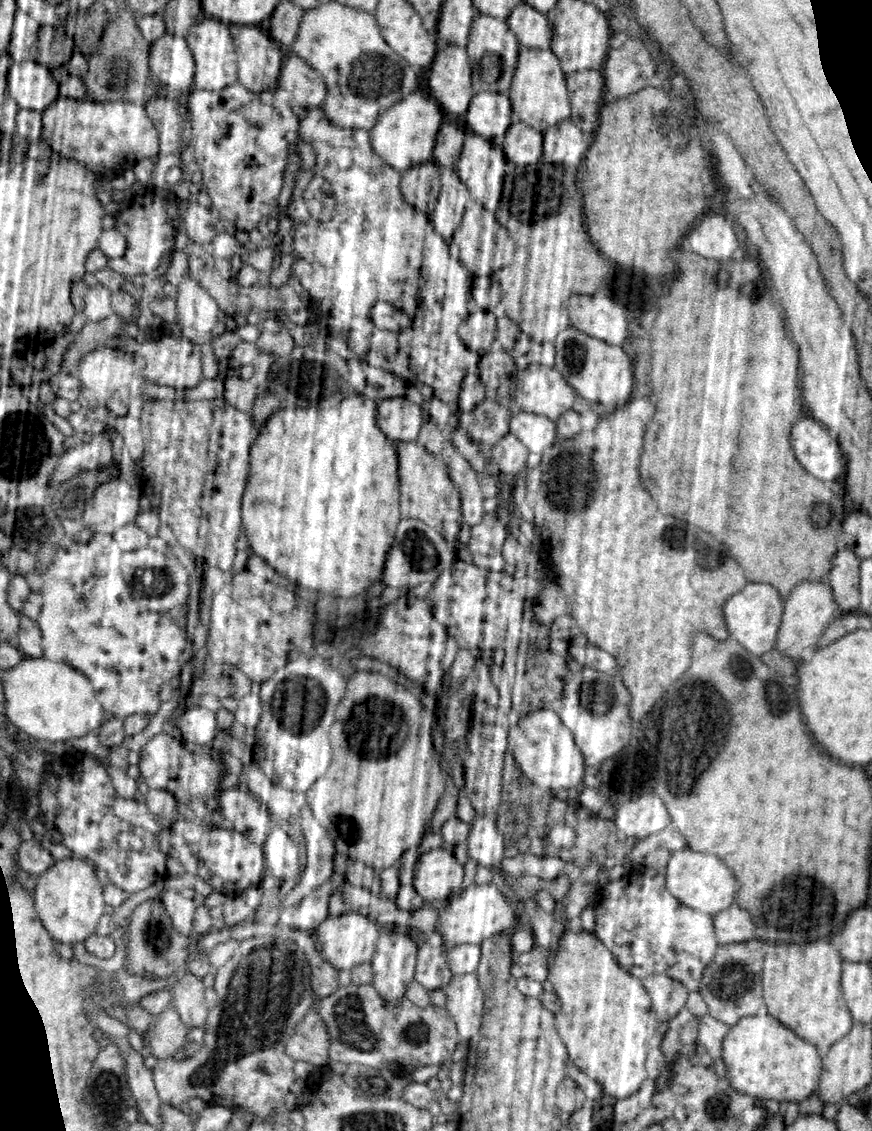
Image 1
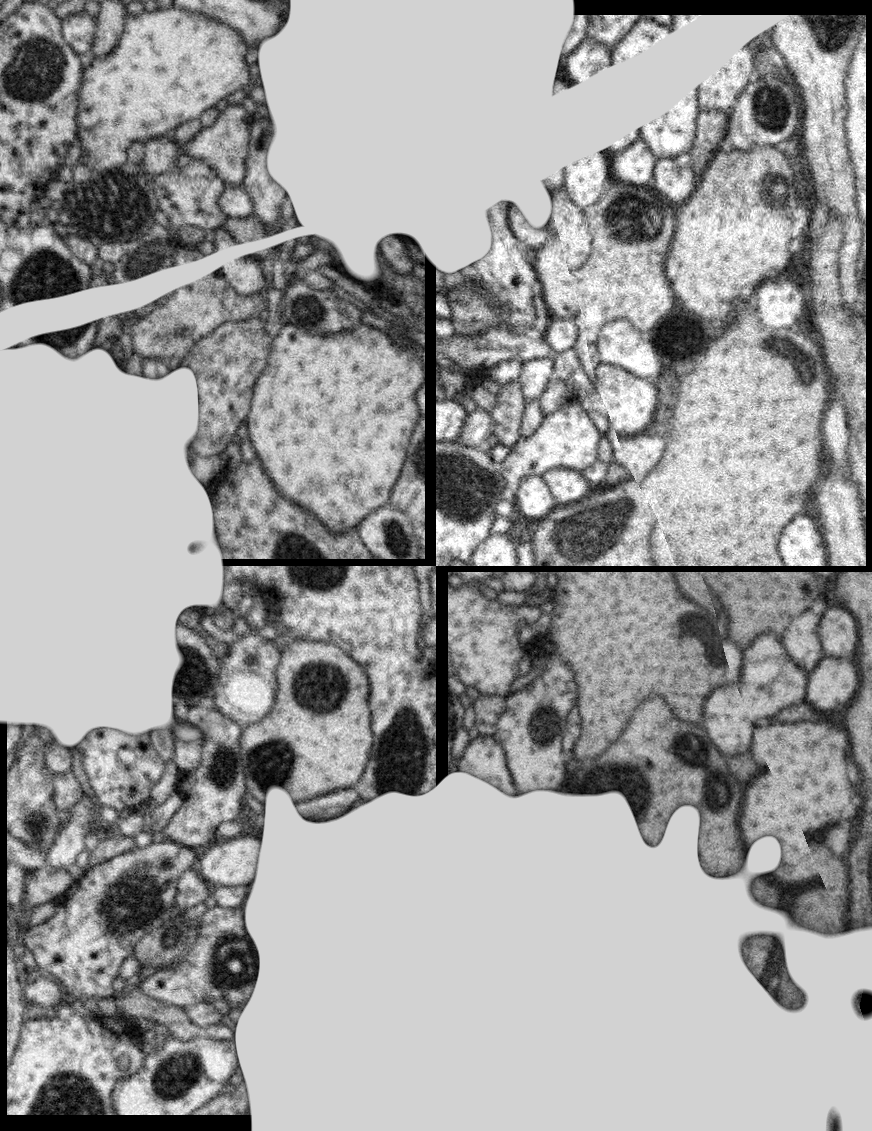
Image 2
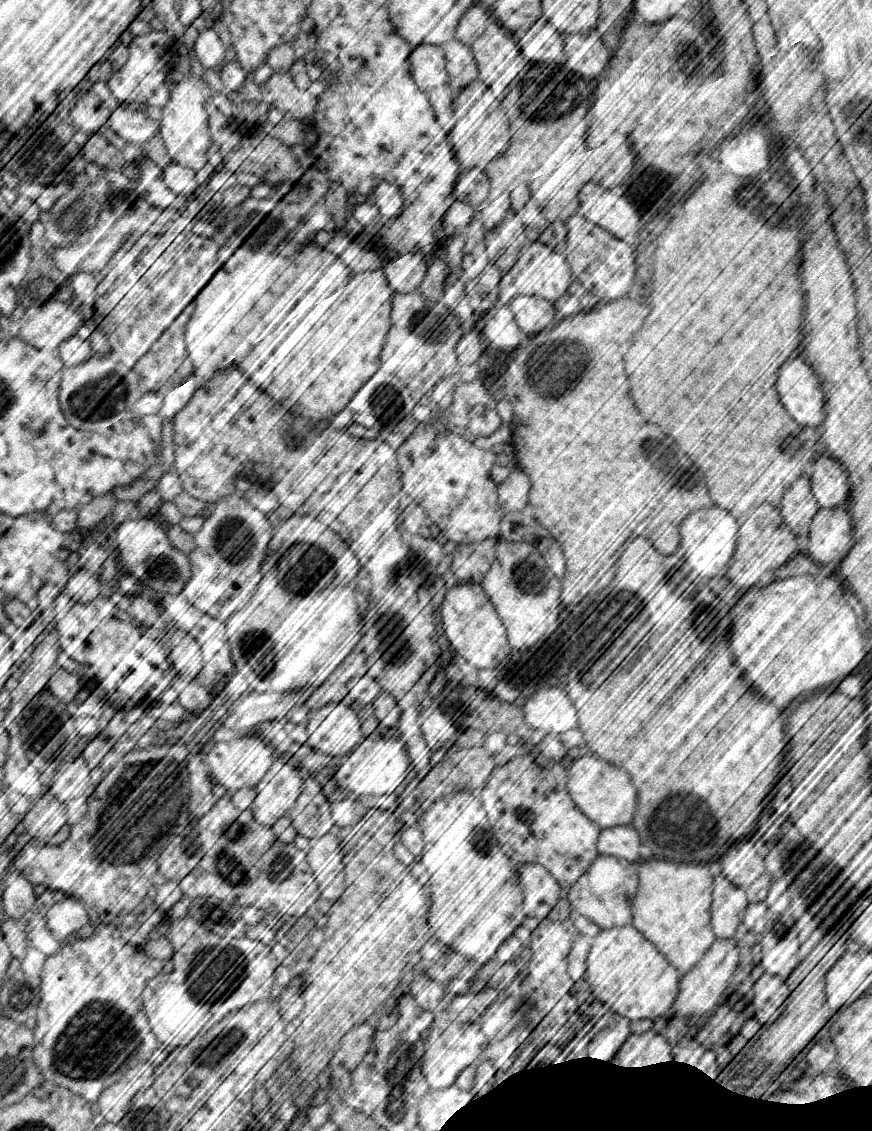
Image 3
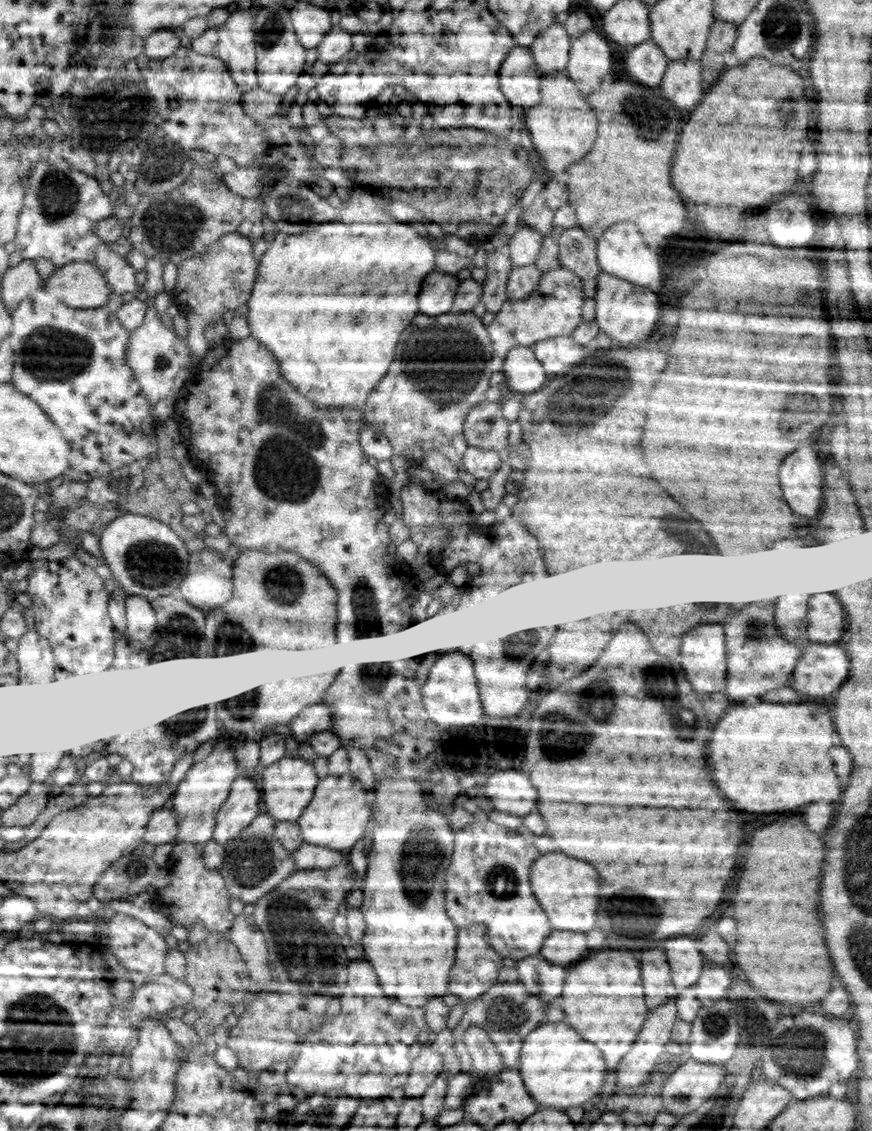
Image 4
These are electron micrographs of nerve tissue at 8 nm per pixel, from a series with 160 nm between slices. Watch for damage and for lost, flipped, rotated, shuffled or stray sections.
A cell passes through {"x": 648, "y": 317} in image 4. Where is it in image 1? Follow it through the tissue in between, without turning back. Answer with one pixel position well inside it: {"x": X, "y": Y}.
{"x": 598, "y": 372}

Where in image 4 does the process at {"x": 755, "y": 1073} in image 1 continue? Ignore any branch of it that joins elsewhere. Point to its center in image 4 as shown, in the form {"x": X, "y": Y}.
{"x": 559, "y": 1069}

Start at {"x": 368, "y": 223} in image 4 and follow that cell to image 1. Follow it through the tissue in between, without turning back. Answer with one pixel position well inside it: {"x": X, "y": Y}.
{"x": 323, "y": 504}

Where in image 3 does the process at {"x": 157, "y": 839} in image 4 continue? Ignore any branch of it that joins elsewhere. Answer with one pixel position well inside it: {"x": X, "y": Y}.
{"x": 203, "y": 799}

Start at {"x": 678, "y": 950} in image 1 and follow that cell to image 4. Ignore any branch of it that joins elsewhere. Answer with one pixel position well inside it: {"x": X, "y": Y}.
{"x": 488, "y": 883}

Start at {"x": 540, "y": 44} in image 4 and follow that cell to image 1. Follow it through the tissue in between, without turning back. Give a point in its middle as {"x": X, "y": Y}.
{"x": 455, "y": 197}

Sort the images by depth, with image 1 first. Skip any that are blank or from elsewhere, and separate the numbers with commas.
1, 3, 2, 4

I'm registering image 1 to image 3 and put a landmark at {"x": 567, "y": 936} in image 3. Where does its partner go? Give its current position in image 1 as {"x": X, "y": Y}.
{"x": 711, "y": 1026}

